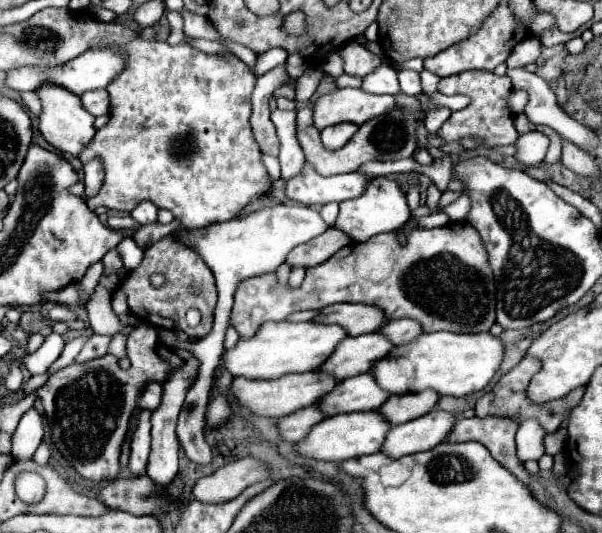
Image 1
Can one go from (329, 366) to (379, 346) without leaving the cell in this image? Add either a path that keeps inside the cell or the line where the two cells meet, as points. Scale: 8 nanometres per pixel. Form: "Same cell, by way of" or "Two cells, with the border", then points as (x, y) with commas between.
Same cell, by way of (339, 358), (359, 353)

